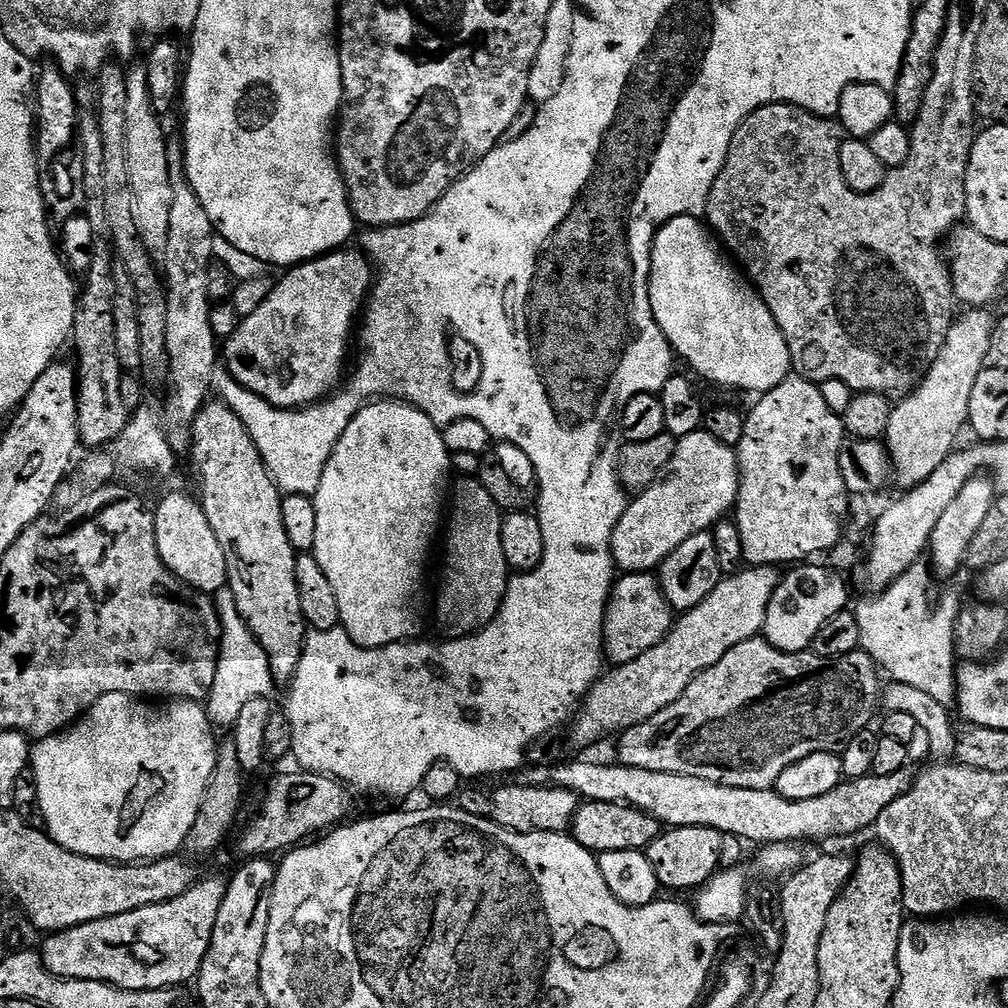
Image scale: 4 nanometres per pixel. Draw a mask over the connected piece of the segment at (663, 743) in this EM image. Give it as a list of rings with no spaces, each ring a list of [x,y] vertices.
[[[763,638],[738,642],[738,646],[734,646],[734,650],[730,650],[730,654],[726,654],[726,658],[722,658],[722,662],[714,662],[714,666],[710,666],[710,670],[698,674],[698,678],[694,678],[694,682],[690,682],[690,686],[686,686],[686,690],[682,694],[682,698],[678,698],[678,702],[670,702],[670,706],[666,706],[666,710],[658,710],[658,714],[654,714],[654,718],[646,718],[646,722],[638,722],[638,726],[627,728],[624,732],[619,733],[618,740],[620,740],[620,745],[617,746],[616,752],[620,756],[617,757],[619,763],[630,766],[631,768],[637,768],[638,770],[658,770],[659,772],[665,772],[666,774],[690,774],[690,778],[706,778],[706,782],[718,782],[722,786],[734,786],[735,788],[749,788],[750,790],[775,789],[778,778],[782,774],[782,770],[794,766],[794,762],[802,762],[802,758],[810,758],[810,754],[818,754],[819,752],[839,753],[844,745],[849,744],[858,733],[865,731],[865,729],[871,725],[868,723],[870,723],[872,719],[874,719],[873,721],[877,719],[878,709],[882,704],[882,683],[880,684],[879,675],[881,676],[881,673],[878,671],[876,661],[871,660],[871,658],[862,650],[851,652],[842,658],[822,658],[821,656],[815,656],[810,650],[806,652],[783,652],[773,646],[770,641]]]

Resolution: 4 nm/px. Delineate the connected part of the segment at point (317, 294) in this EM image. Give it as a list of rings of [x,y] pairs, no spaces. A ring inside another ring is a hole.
[[[360,250],[348,251],[328,252],[317,260],[289,267],[285,271],[288,273],[277,284],[271,285],[268,296],[258,306],[258,310],[243,317],[232,336],[223,341],[222,360],[228,363],[227,375],[231,379],[276,408],[297,410],[309,404],[319,404],[341,387],[346,376],[344,359],[348,356],[348,339],[351,336],[353,339],[358,313],[374,283],[374,268],[369,257]]]

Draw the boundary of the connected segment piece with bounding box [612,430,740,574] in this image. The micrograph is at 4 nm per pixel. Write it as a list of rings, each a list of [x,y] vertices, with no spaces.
[[[698,431],[689,436],[681,436],[676,441],[674,458],[666,466],[666,470],[636,500],[625,507],[618,526],[614,526],[612,539],[612,559],[621,573],[652,572],[659,569],[660,564],[678,546],[688,538],[715,528],[718,521],[725,519],[735,509],[738,490],[740,489],[740,461],[736,459],[736,449],[718,442],[706,431]]]

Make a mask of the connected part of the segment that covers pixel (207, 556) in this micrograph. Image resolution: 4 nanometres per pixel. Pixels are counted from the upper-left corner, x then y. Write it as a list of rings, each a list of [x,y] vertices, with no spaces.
[[[168,492],[160,500],[160,505],[154,508],[154,538],[158,542],[158,554],[162,562],[184,584],[189,584],[194,590],[215,594],[223,590],[228,582],[228,567],[226,554],[222,554],[222,542],[218,542],[214,530],[206,519],[204,507],[195,495],[187,496],[184,492]]]

